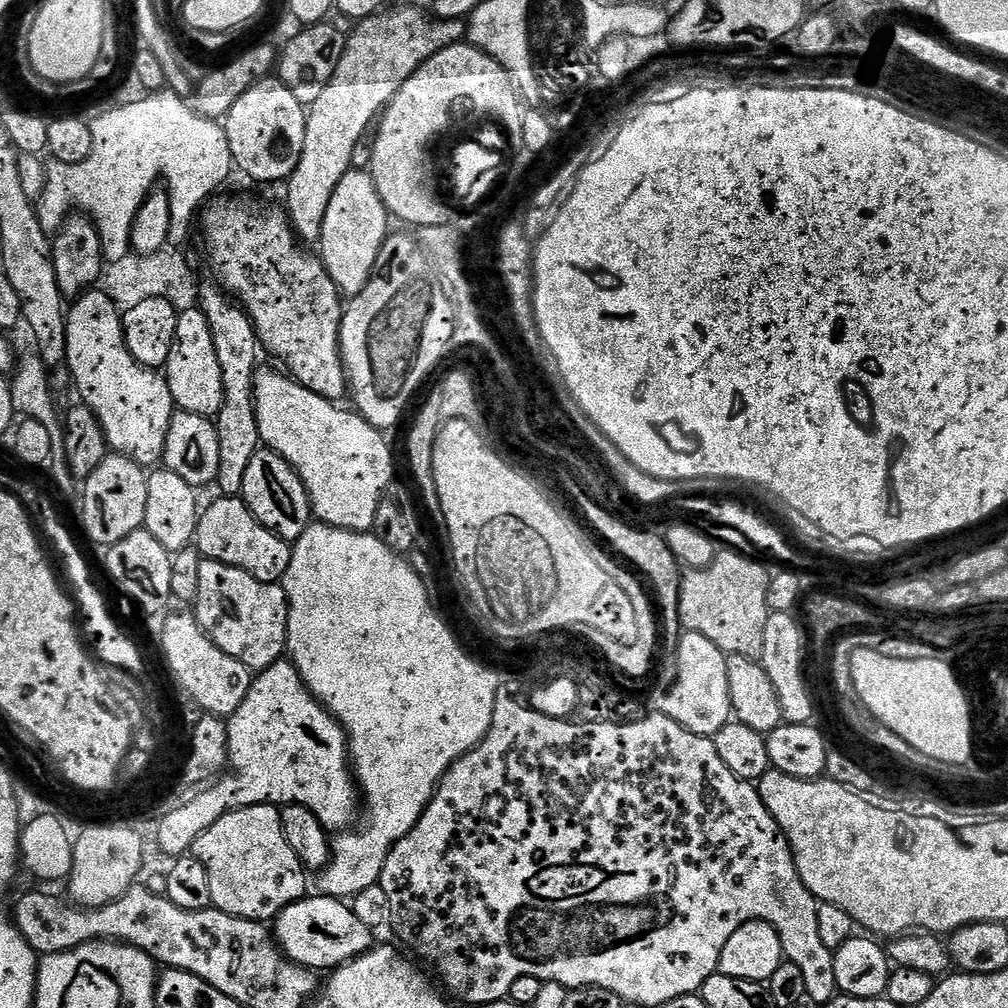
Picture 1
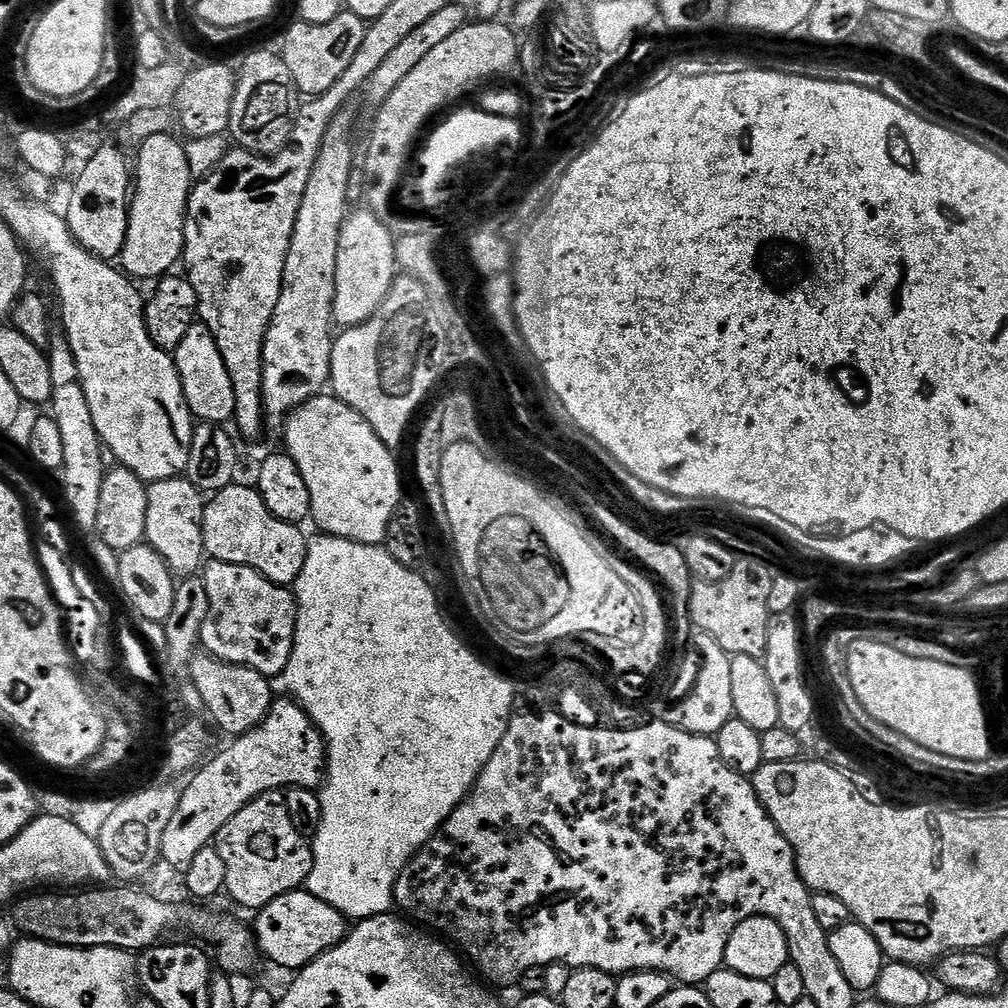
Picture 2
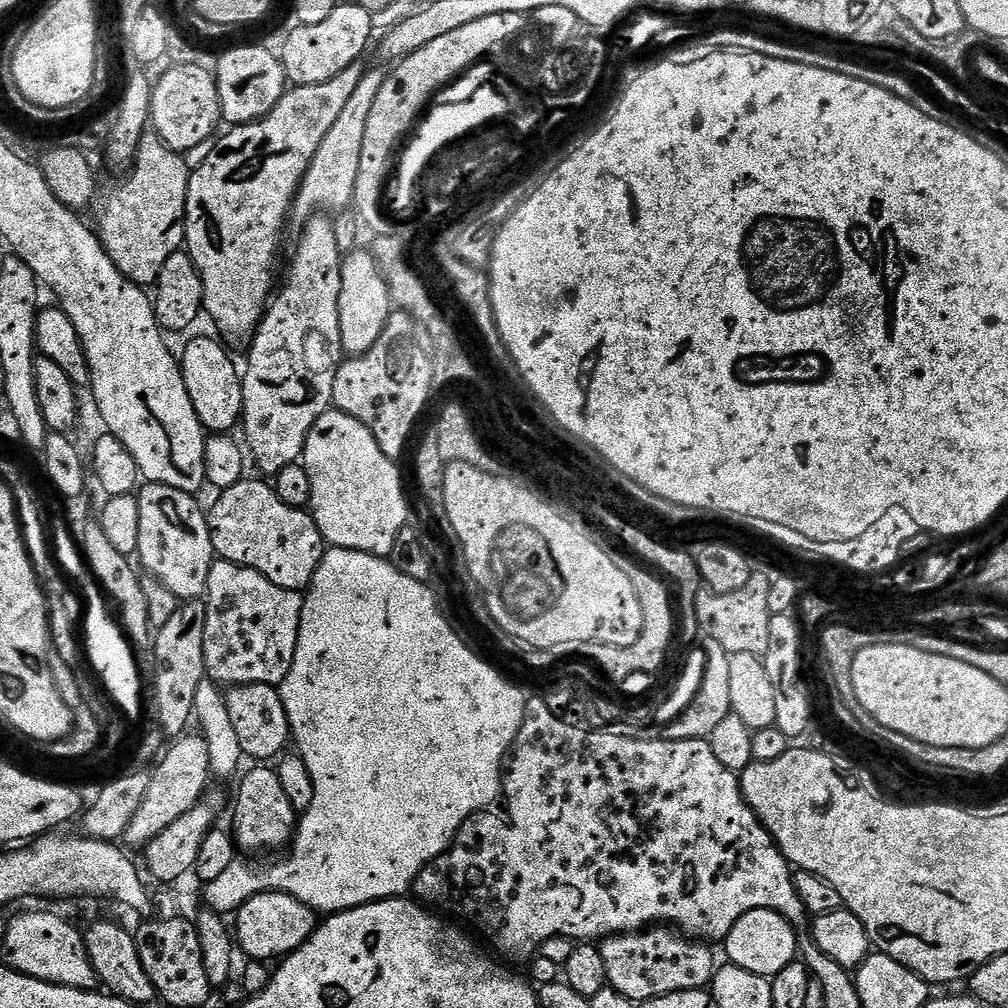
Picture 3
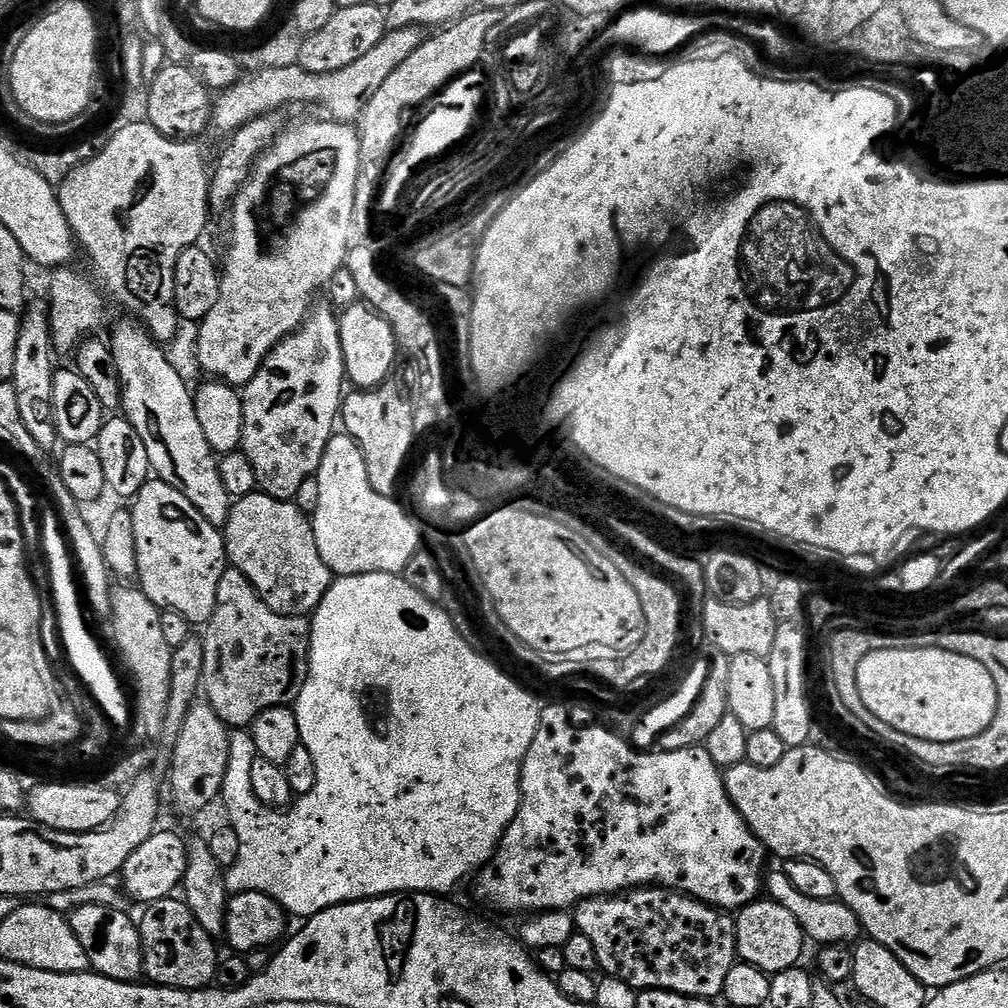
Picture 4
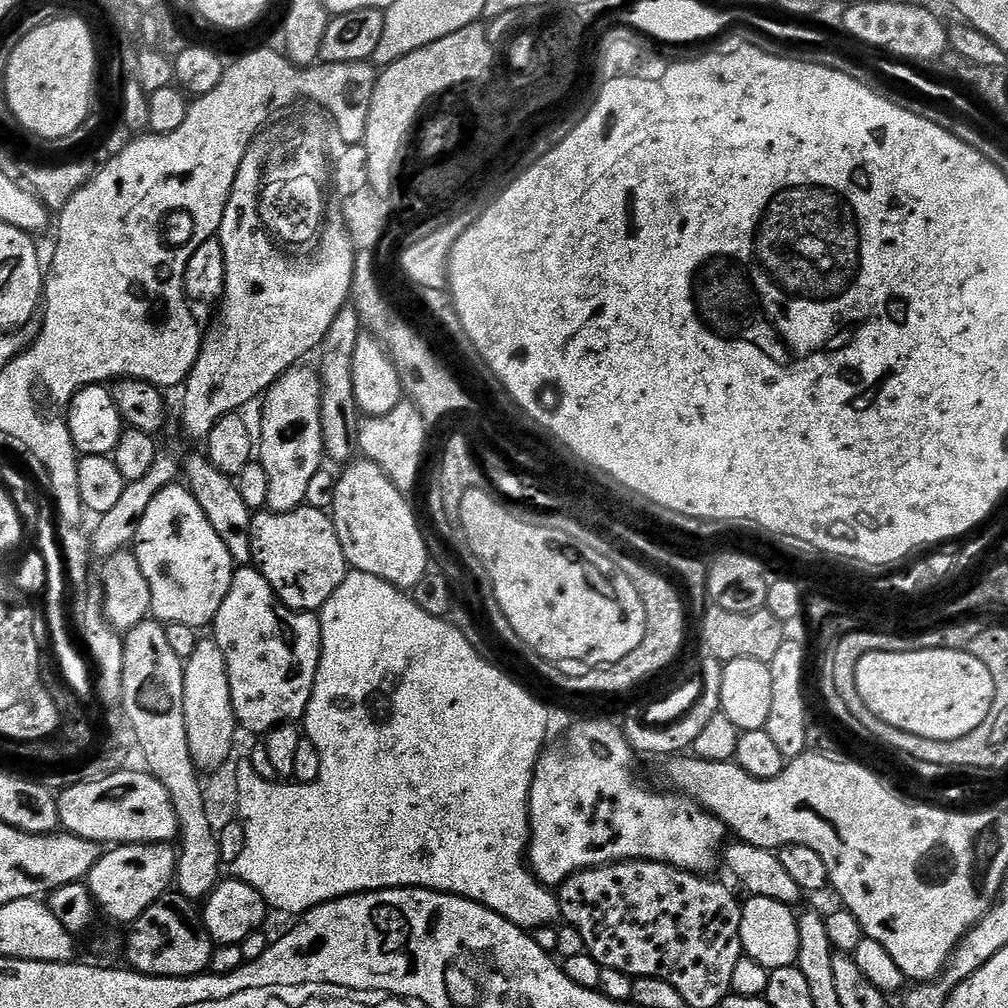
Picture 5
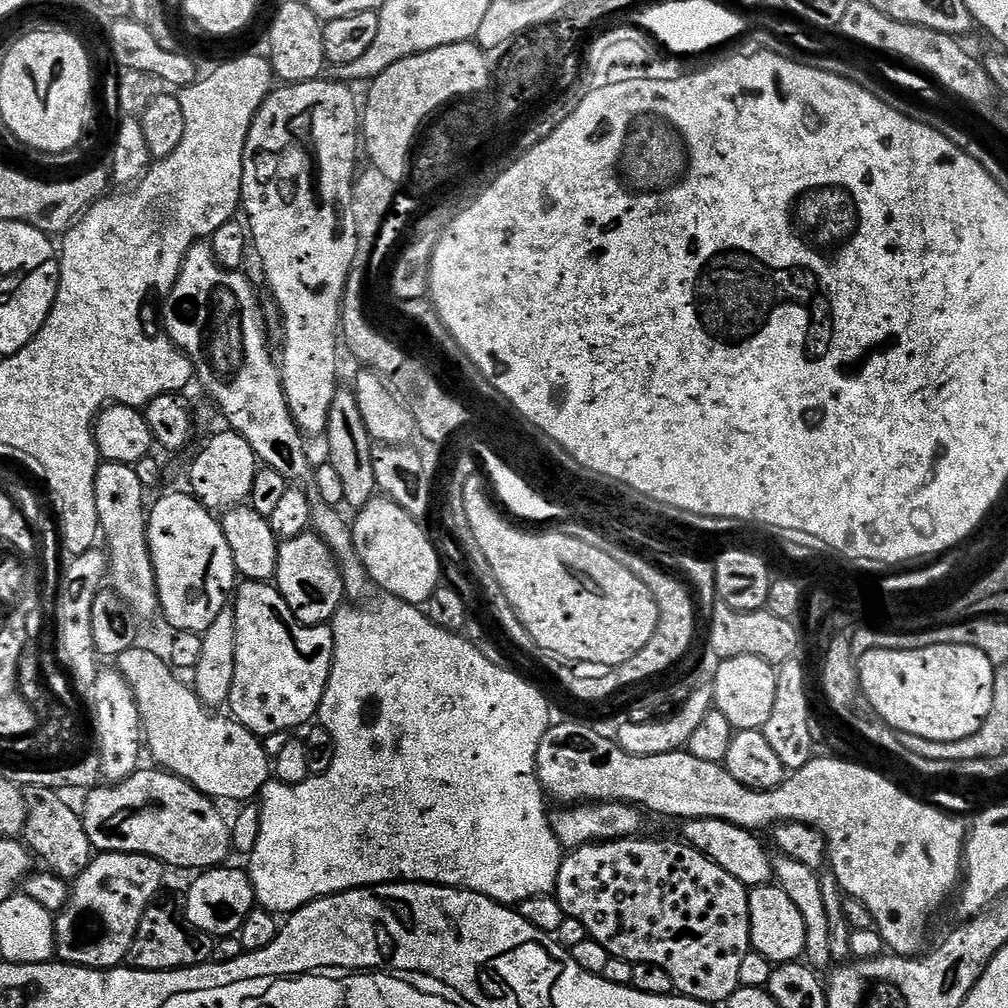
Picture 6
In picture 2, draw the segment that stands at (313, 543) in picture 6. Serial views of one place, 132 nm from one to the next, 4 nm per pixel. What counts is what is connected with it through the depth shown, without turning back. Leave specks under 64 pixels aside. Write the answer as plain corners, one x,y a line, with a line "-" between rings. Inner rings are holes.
239,482
228,484
209,500
212,501
209,504
207,501
202,508
200,529
205,553
211,559
253,568
275,584
295,585
308,549
308,540
297,525
270,514
259,491

